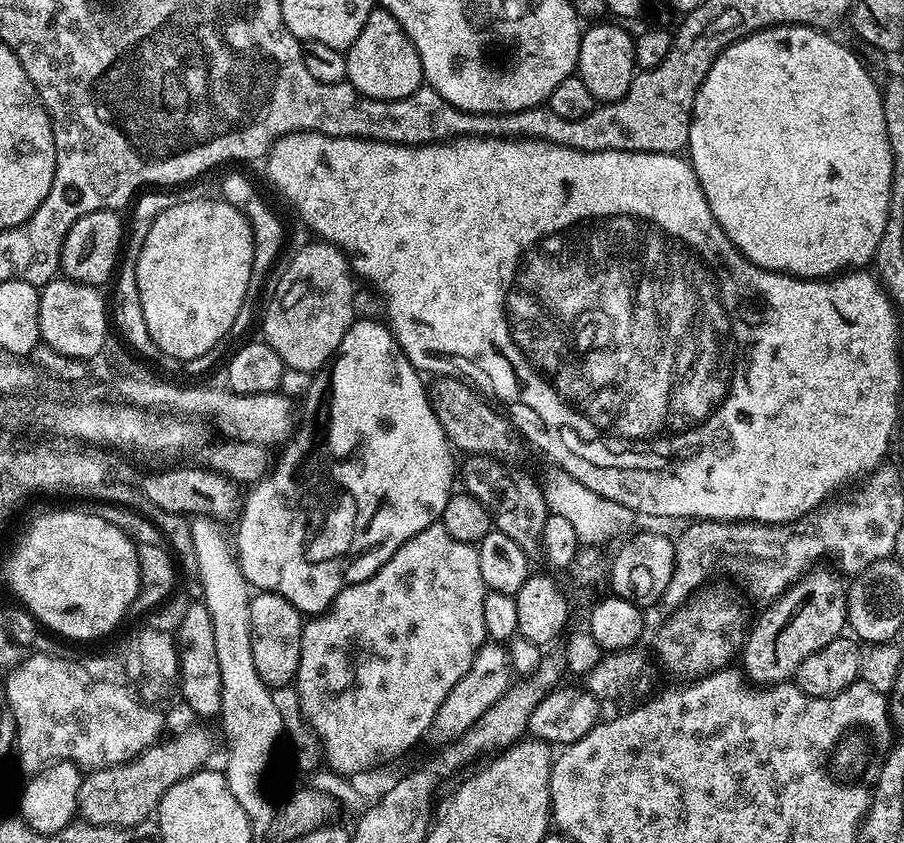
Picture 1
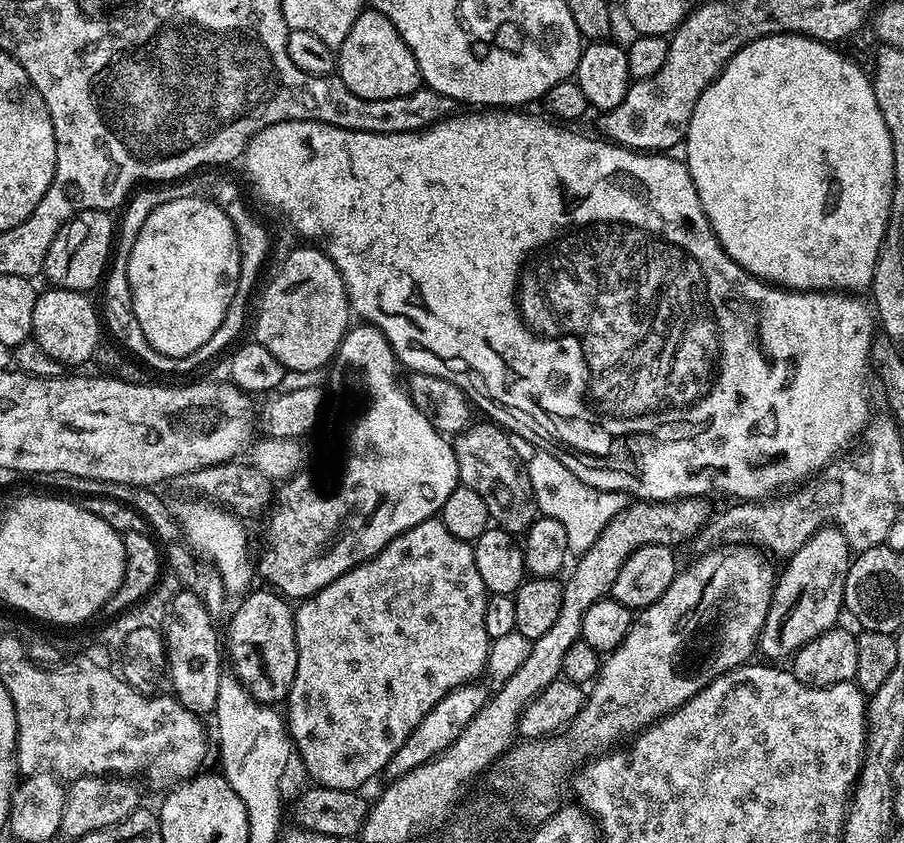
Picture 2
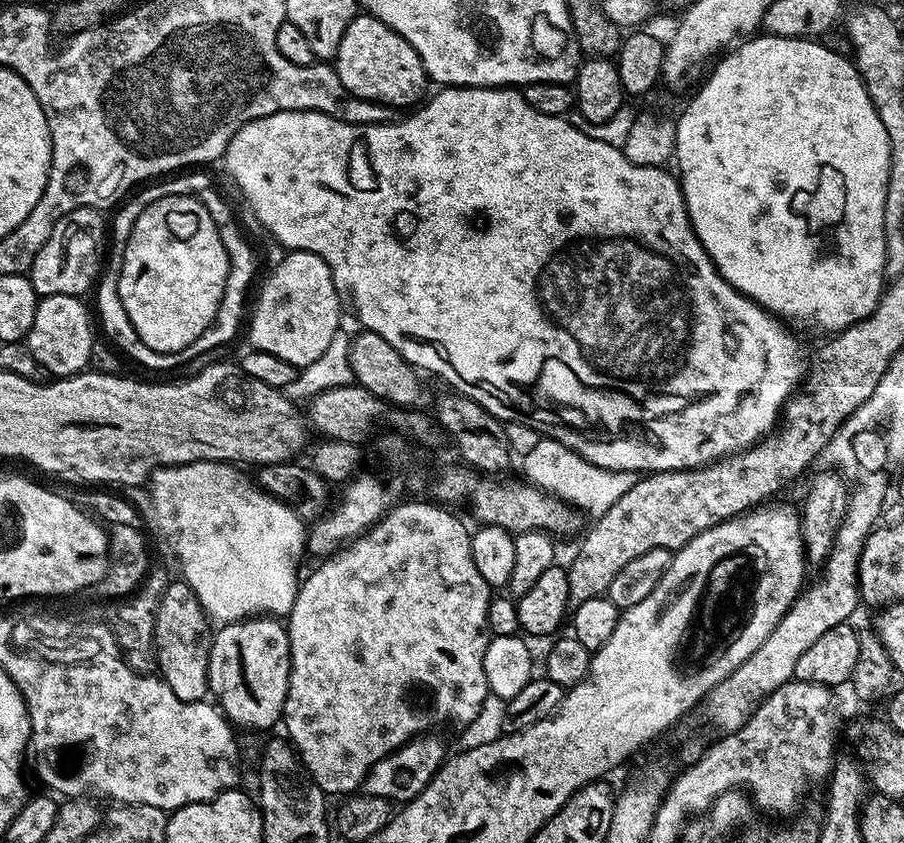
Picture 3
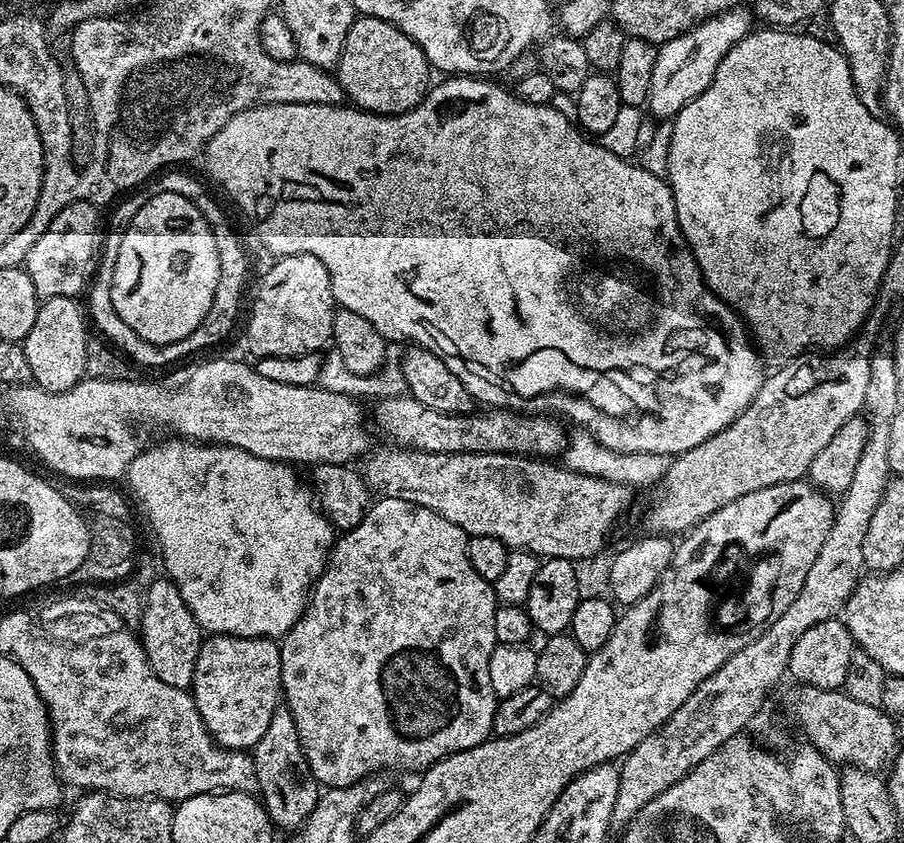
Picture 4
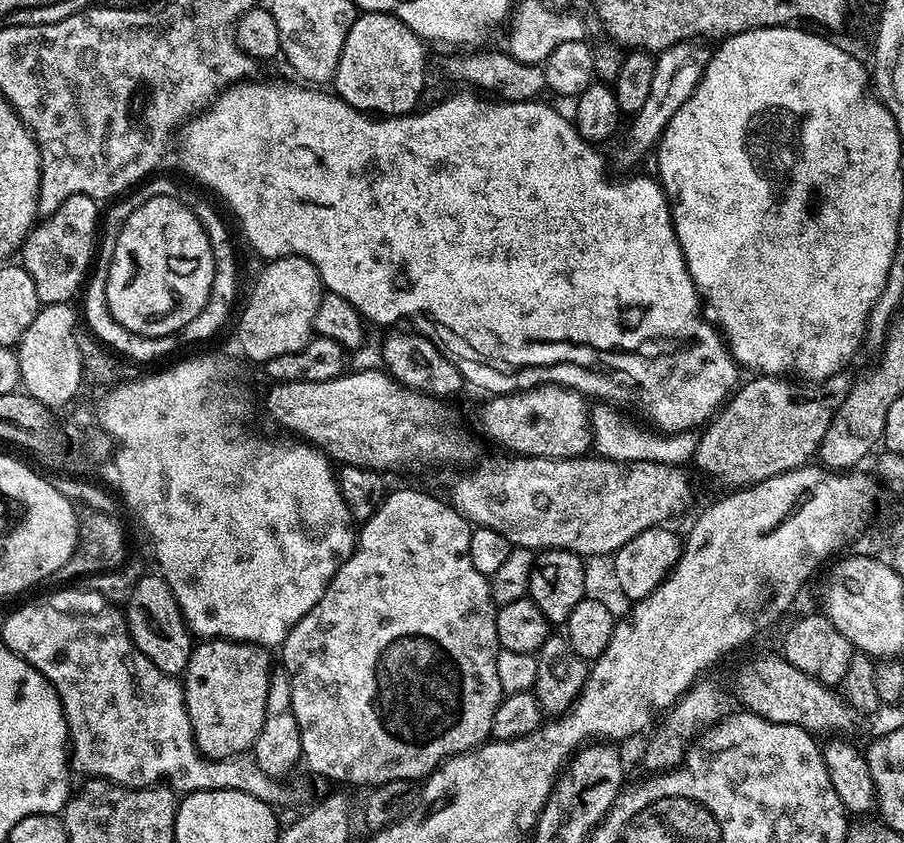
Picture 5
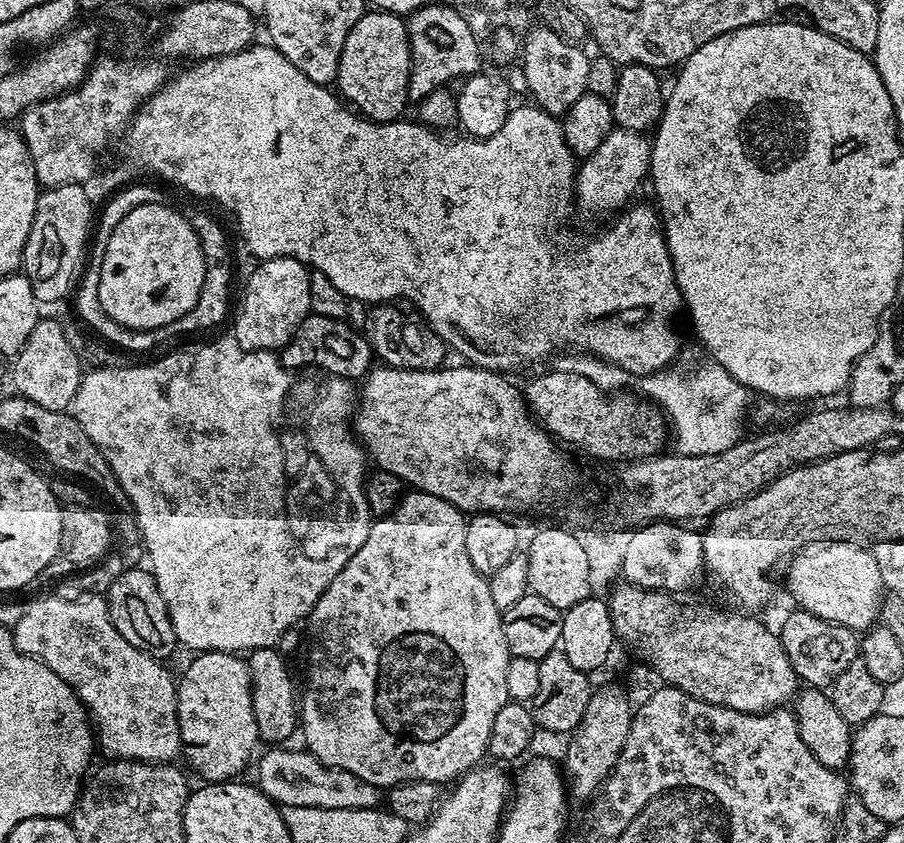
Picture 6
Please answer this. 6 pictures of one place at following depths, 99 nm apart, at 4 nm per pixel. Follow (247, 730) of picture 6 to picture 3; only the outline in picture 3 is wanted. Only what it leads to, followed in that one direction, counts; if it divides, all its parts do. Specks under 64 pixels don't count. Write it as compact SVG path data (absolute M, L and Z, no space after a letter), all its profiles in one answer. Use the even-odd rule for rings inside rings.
M271 616L235 620L215 629L210 646L208 690L233 725L272 728L281 723L290 682L290 638L287 627Z

